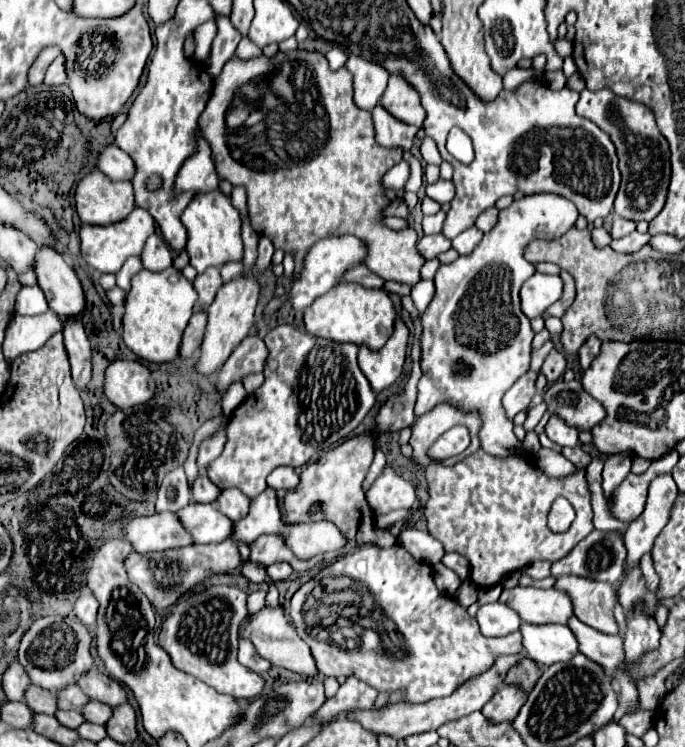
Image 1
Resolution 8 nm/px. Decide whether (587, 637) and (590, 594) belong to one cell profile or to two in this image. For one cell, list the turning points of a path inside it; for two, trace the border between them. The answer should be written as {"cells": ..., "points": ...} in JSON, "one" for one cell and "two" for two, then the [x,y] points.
{"cells":"two","points":[[575,615],[580,622],[583,622],[586,626],[591,626],[598,632],[621,635]]}

